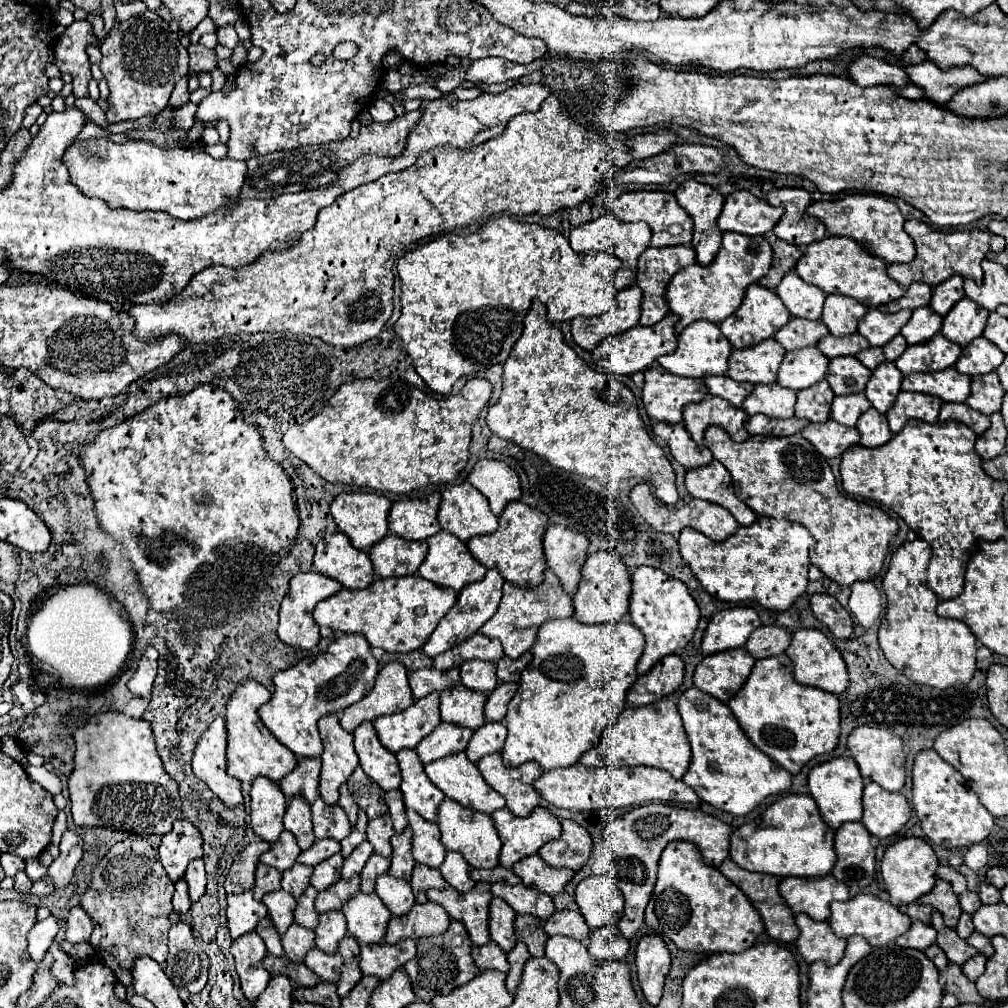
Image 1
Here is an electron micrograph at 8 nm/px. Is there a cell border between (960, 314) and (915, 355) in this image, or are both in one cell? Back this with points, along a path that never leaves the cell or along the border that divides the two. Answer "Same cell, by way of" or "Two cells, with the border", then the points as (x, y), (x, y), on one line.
Two cells, with the border (941, 333), (948, 340), (951, 340), (952, 342), (955, 342), (956, 344), (959, 344), (961, 347), (963, 347)

